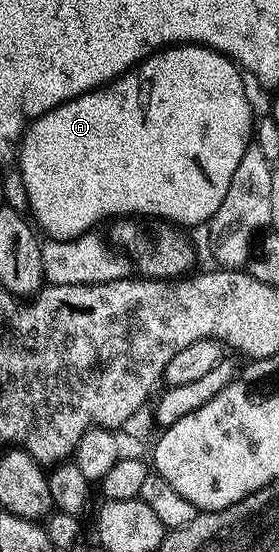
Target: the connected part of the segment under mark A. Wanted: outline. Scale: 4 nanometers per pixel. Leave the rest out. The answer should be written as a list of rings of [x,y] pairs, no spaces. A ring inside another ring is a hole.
[[[181,44],[154,52],[134,70],[124,72],[110,84],[104,84],[102,88],[94,88],[91,92],[76,96],[74,100],[66,100],[43,116],[30,121],[23,133],[17,160],[19,156],[19,172],[23,175],[20,176],[21,182],[25,186],[30,215],[35,215],[34,223],[40,229],[43,227],[48,232],[46,235],[53,240],[73,240],[77,236],[90,233],[94,229],[91,228],[94,224],[99,224],[102,220],[103,224],[116,217],[155,216],[154,218],[160,221],[168,221],[176,226],[206,225],[221,206],[222,199],[225,198],[233,179],[233,172],[253,140],[251,100],[247,97],[247,88],[243,85],[243,80],[245,81],[244,73],[229,57],[214,52],[212,48],[205,48],[201,44]]]

